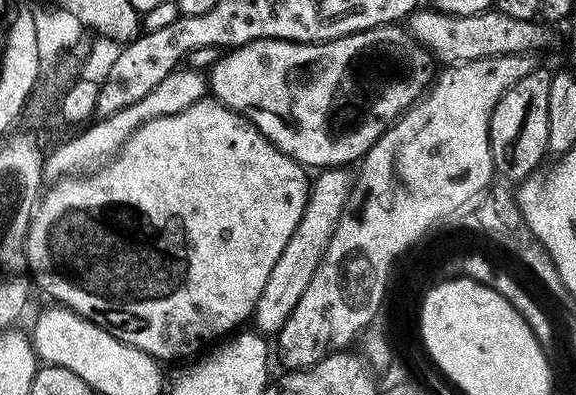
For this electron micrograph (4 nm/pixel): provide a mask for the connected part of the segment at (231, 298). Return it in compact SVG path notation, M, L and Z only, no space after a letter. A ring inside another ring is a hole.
M214 100L194 102L181 112L144 122L131 133L118 153L106 164L82 176L68 176L48 185L32 213L31 226L27 229L27 269L34 285L38 289L40 286L51 300L105 328L105 332L117 336L117 340L133 348L141 348L141 352L164 363L171 362L174 358L194 359L204 349L202 346L206 342L214 343L238 331L241 326L239 322L246 318L248 321L254 315L261 288L265 288L265 280L269 280L273 264L277 264L293 232L297 232L297 224L301 224L307 198L311 195L311 182L307 174L308 171L301 163L278 150L243 115L227 106L220 106Z

